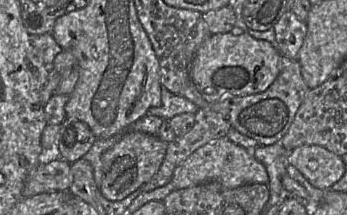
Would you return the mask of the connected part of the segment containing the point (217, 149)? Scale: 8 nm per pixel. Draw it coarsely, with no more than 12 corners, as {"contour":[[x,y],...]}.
{"contour":[[227,137],[175,168],[174,189],[208,181],[268,186],[265,166]]}

